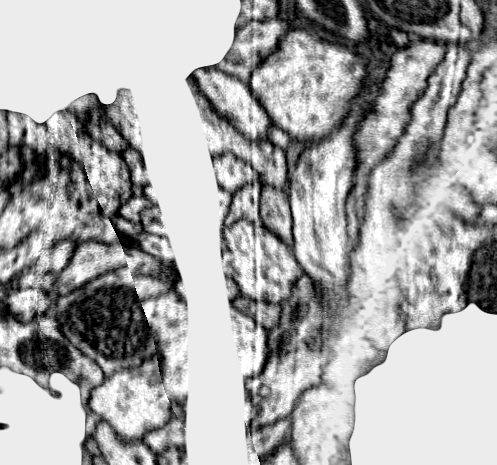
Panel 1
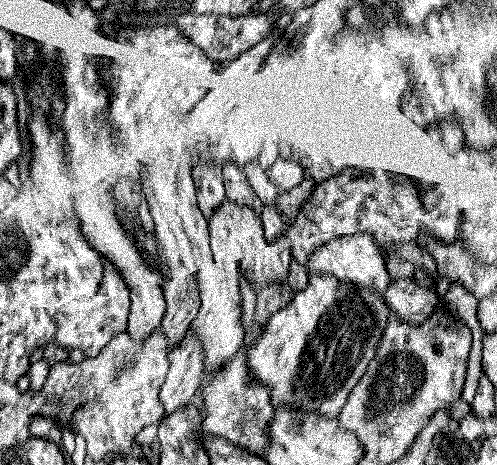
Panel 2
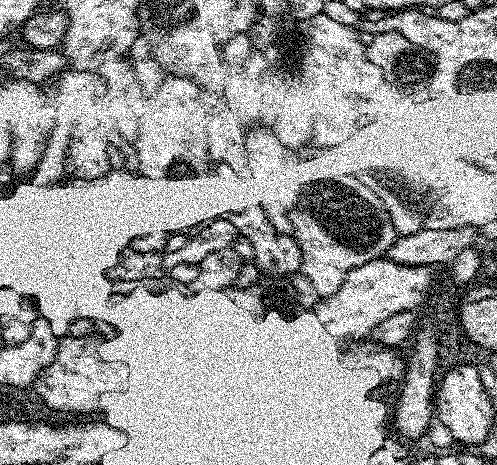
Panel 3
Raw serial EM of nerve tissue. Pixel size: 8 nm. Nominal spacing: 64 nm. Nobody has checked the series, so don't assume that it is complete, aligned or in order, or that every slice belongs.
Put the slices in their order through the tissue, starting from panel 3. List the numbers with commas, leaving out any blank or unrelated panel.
3, 2, 1

